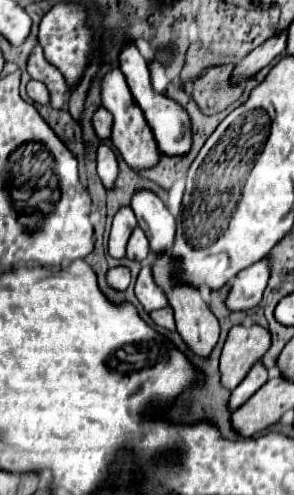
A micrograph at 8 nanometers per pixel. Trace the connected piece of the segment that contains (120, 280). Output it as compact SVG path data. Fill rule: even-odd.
M114 267L106 273L106 283L116 291L126 291L130 283L130 271L126 267Z

